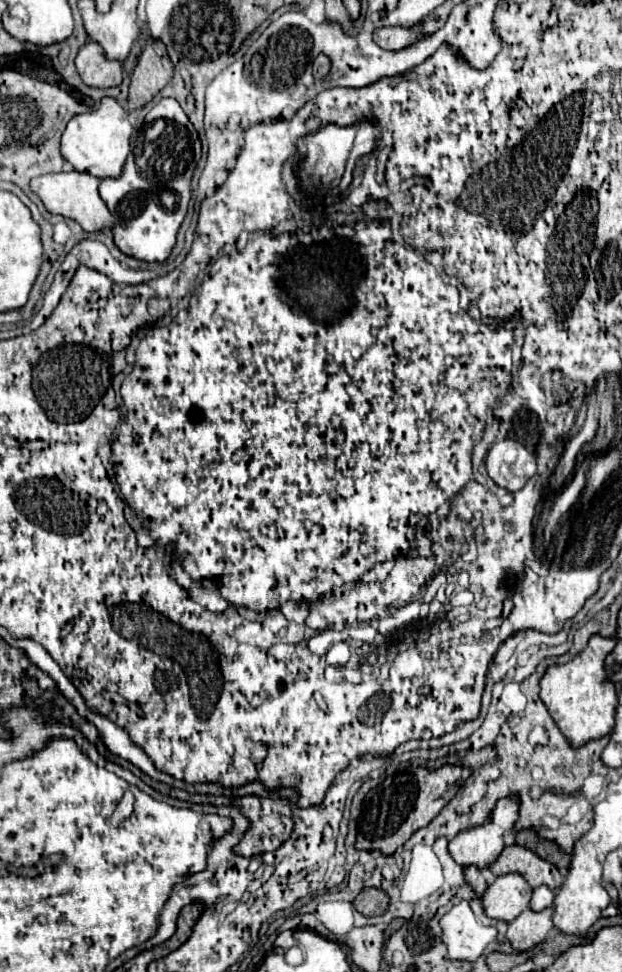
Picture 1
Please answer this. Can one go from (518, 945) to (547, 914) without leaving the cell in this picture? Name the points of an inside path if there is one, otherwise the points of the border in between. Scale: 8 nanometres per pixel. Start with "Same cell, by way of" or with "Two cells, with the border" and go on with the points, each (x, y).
Same cell, by way of (534, 932)

